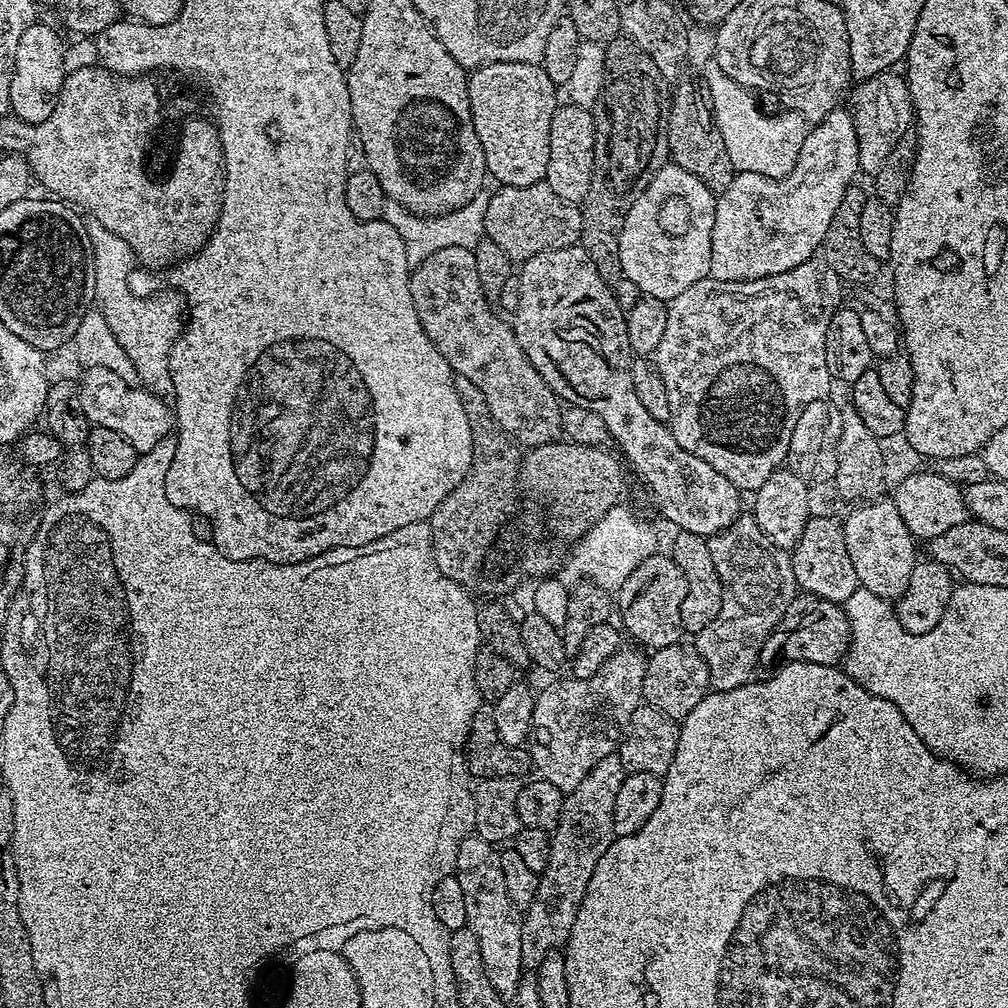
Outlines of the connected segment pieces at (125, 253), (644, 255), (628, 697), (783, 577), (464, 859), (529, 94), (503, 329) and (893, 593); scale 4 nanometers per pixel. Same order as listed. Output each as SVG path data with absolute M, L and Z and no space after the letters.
M85 219L84 225L90 234L92 253L96 255L96 298L98 309L109 323L114 337L137 367L140 384L157 393L171 389L172 347L182 332L186 308L179 299L160 300L156 296L139 296L131 289L131 274L134 271L132 247L118 234L106 230L102 222Z
M665 166L660 169L659 174L651 180L646 186L646 190L641 192L634 206L630 206L630 214L626 214L626 226L622 226L622 242L618 242L618 254L622 262L624 279L634 282L638 290L644 296L653 296L655 300L671 302L682 290L690 290L698 281L705 279L714 268L714 214L716 213L716 196L703 184L694 174L675 166Z
M621 646L612 655L610 662L606 662L606 666L602 666L602 670L594 674L594 678L585 680L565 678L561 684L552 684L549 688L535 693L532 733L528 735L526 751L532 757L532 767L538 773L539 779L558 786L560 792L565 794L572 792L574 786L578 786L578 782L582 782L582 778L586 778L586 774L590 774L590 770L594 770L598 762L602 762L602 758L617 751L634 710L641 707L648 661L643 651L632 648Z
M751 514L741 515L732 527L711 537L708 545L724 587L724 609L709 628L695 633L694 647L710 670L711 687L729 692L753 679L752 671L761 663L759 653L788 607L796 601L798 585L792 569L793 557L762 534Z
M475 834L466 837L462 846L458 846L454 874L458 878L458 886L462 886L462 895L466 901L467 928L482 946L482 966L486 966L486 978L490 978L490 986L494 986L500 996L515 997L525 971L522 962L521 921L506 894L497 845Z
M500 62L484 64L475 69L468 78L468 93L472 103L472 117L482 150L486 158L488 176L496 179L497 185L534 186L541 183L548 175L550 166L550 124L558 107L556 100L558 86L550 82L550 74L540 64L526 62Z
M448 246L446 250L438 250L438 254L430 254L430 258L411 269L408 281L410 294L414 298L414 310L418 310L418 318L430 342L434 342L436 349L444 355L456 376L466 378L478 386L482 398L486 398L486 406L490 406L490 414L494 414L500 423L500 429L528 450L543 444L557 443L562 436L561 401L554 390L546 386L546 378L534 370L530 358L526 358L526 350L522 350L518 342L515 327L497 311L493 301L482 290L475 251L462 246Z
M877 498L871 502L861 503L843 521L846 550L850 554L850 562L854 562L854 574L860 579L859 587L864 588L869 597L881 602L899 601L910 586L910 574L914 574L914 566L918 562L916 556L917 537L898 514L895 499Z

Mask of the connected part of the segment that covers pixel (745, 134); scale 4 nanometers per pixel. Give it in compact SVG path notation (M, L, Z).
M715 58L708 60L704 76L708 79L707 99L710 101L712 115L716 118L716 128L726 142L730 162L737 172L762 174L770 180L783 180L796 168L804 140L809 129L800 113L784 110L781 116L767 116L762 109L756 108L756 100L751 91L743 88L734 78L720 69Z

